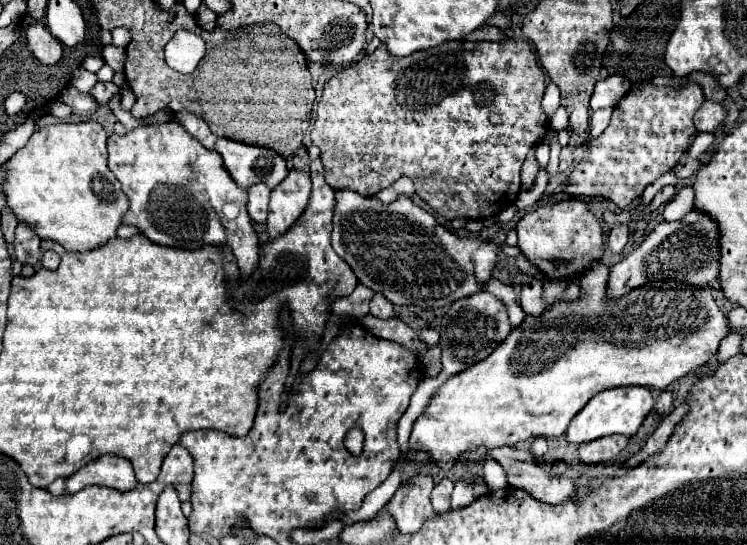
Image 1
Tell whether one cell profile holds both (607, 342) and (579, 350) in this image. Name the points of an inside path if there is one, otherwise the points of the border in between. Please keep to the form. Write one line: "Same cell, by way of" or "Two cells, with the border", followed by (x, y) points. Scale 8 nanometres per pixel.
Same cell, by way of (594, 356)

